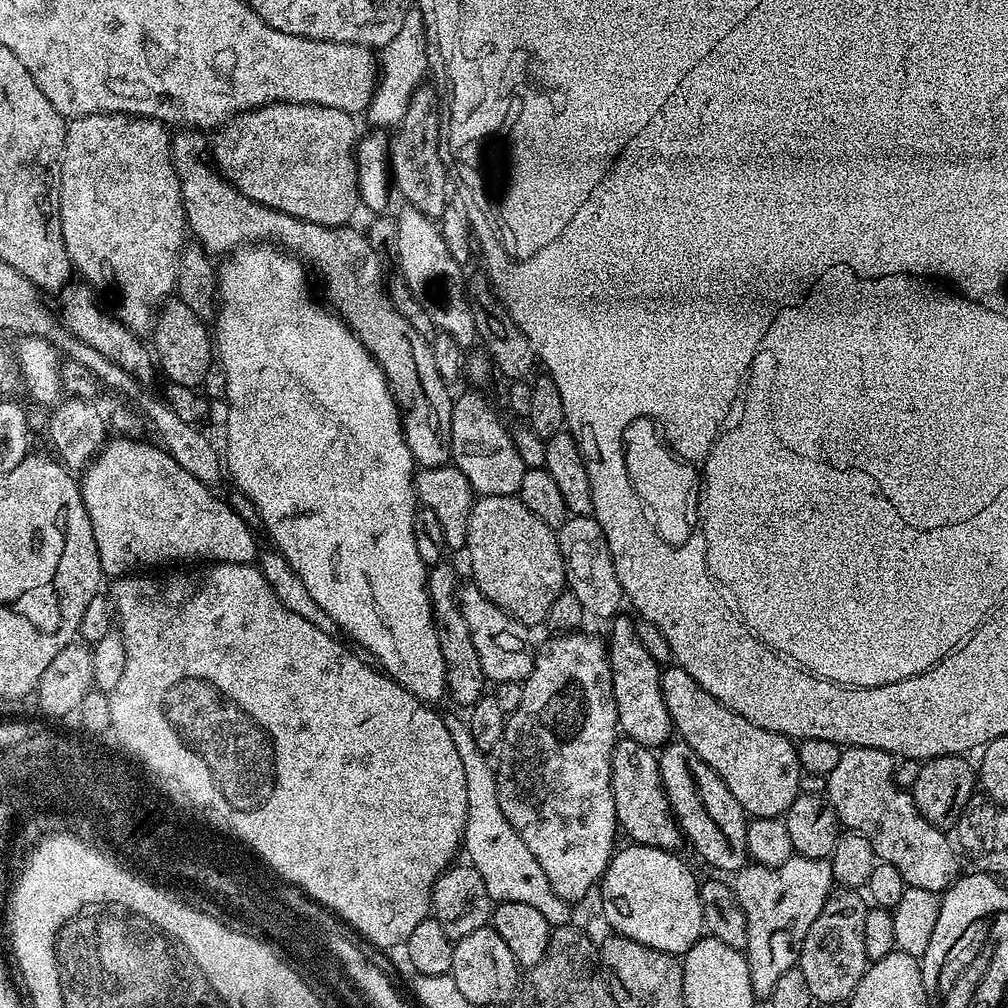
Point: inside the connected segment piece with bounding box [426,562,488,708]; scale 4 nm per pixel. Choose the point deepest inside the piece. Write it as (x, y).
(465, 678)

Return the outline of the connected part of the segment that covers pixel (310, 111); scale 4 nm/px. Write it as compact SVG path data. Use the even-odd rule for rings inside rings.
M264 104L261 108L241 112L223 125L221 136L216 140L214 164L220 175L246 198L299 220L342 228L353 223L352 215L361 207L354 151L358 143L356 120L353 113L330 106Z

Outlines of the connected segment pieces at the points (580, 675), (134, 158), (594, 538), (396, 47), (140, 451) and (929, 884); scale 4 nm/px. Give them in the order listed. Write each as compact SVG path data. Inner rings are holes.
M584 630L565 631L563 634L553 636L553 640L544 649L536 652L534 666L530 670L527 680L523 681L522 703L518 706L518 710L514 710L507 717L503 741L498 748L500 768L498 764L495 769L496 789L498 790L498 806L502 810L502 814L506 814L506 822L510 822L510 826L514 826L518 838L522 838L522 842L526 842L530 854L534 854L534 858L538 858L538 866L542 866L542 874L546 874L554 894L558 894L558 898L563 900L575 902L575 900L582 899L591 888L593 891L599 885L608 864L612 861L614 849L617 847L618 825L614 810L614 794L610 790L610 758L618 739L618 725L616 703L612 693L612 671L608 665L608 649L605 641L601 637L599 640L596 636L587 636Z
M99 112L98 114L90 114L89 116L77 116L67 121L64 129L64 150L58 165L58 195L60 198L60 221L62 222L62 238L64 239L64 248L71 258L75 271L80 272L85 281L91 284L93 289L101 290L105 288L106 291L112 292L112 296L116 299L116 308L114 307L114 315L118 317L127 328L137 334L144 334L155 325L157 315L161 308L164 307L166 301L173 295L176 288L176 275L180 273L180 253L183 252L186 243L186 221L184 218L184 199L180 193L180 180L176 176L176 171L172 165L172 142L170 139L170 132L165 125L161 124L158 120L145 120L138 116L125 116L122 112Z
M571 515L556 533L563 556L565 583L568 589L576 594L584 612L591 617L594 615L606 620L615 617L621 611L620 606L624 604L625 594L614 570L605 535L602 534L601 526L595 517Z
M416 6L409 8L406 19L394 38L379 53L376 92L368 104L366 119L380 130L395 129L404 120L416 89L425 83L429 71L427 56L427 32L423 14ZM425 76L425 80L424 80Z
M144 438L109 439L79 477L82 502L98 546L101 573L108 578L119 578L135 573L136 563L172 564L175 560L252 564L258 556L253 529L234 512L227 499L216 500L213 489L187 473L159 443L147 442Z
M845 747L838 766L827 777L826 795L847 831L857 832L873 847L877 861L894 866L909 888L943 893L958 879L957 849L943 831L922 822L911 791L900 788L893 776L894 757L877 748Z

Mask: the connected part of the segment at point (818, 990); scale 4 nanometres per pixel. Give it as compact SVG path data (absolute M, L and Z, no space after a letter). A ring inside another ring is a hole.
M836 890L826 898L818 918L814 918L810 930L800 947L798 967L810 985L810 994L817 1005L843 1005L854 994L858 982L870 963L866 954L866 941L862 938L862 926L870 904L859 891Z

